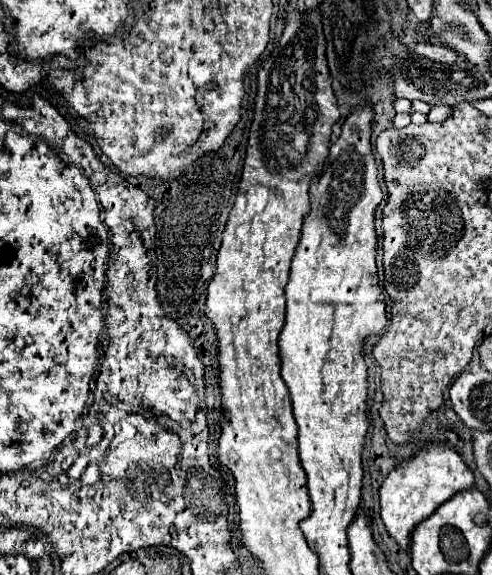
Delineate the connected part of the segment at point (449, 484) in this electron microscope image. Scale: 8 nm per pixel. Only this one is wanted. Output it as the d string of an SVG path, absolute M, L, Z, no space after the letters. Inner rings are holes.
M427 445L421 451L401 463L395 471L387 475L381 485L381 519L389 531L389 535L397 541L403 551L409 551L413 529L431 517L439 505L449 501L449 497L459 491L467 491L473 487L473 473L463 463L463 459L445 445Z

